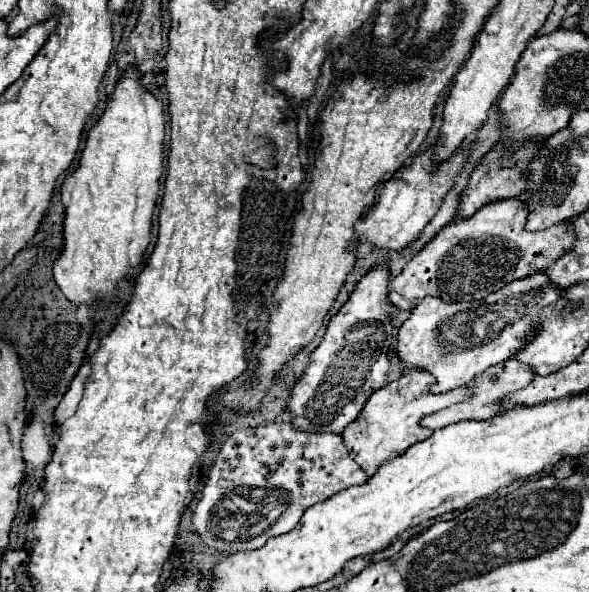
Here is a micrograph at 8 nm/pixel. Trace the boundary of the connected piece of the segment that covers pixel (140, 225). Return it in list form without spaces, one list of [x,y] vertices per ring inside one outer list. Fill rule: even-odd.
[[[128,67],[118,79],[114,93],[106,99],[106,109],[98,123],[90,127],[86,147],[78,167],[62,183],[62,203],[66,207],[64,243],[66,249],[54,263],[54,281],[68,301],[90,305],[98,297],[92,293],[112,293],[126,287],[126,275],[140,265],[150,243],[152,211],[158,197],[158,181],[162,177],[162,141],[164,141],[164,105],[142,83],[142,73]]]

